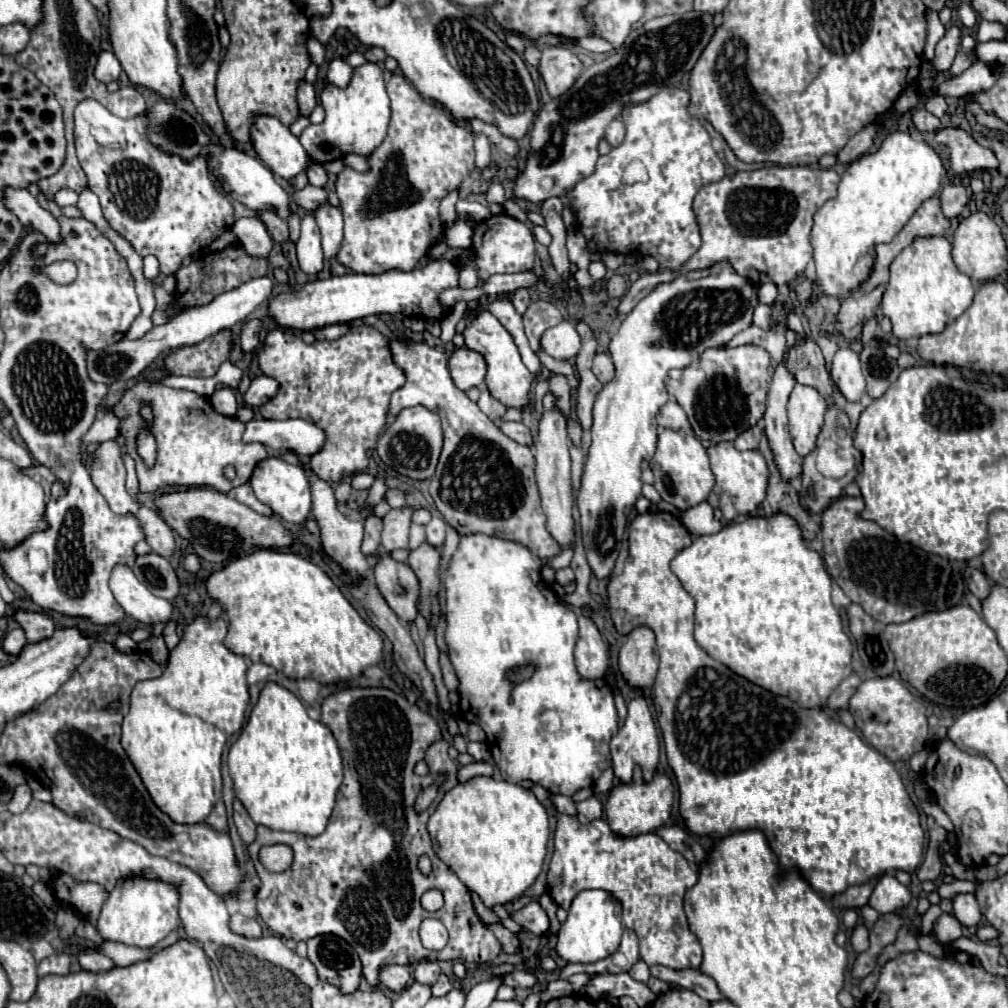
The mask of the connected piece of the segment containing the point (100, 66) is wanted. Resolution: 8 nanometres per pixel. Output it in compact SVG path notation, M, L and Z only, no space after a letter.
M102 51L98 55L98 63L96 63L96 79L100 79L102 83L110 83L110 81L118 81L120 77L120 61L116 59L116 55L112 51Z

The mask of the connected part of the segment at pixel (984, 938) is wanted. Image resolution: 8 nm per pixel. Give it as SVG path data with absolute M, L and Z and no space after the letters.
M982 925L982 927L978 927L978 933L976 933L976 937L982 941L982 943L990 943L990 941L994 941L994 939L998 939L998 931L992 927L992 925Z

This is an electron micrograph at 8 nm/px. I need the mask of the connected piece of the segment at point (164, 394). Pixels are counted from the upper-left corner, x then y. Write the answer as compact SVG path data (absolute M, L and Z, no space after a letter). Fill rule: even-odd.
M140 381L130 387L122 401L114 407L114 413L122 421L120 433L126 437L126 447L132 459L136 461L136 473L140 481L140 489L146 493L158 493L164 487L192 487L204 485L212 487L220 493L228 493L232 487L246 483L262 459L268 457L266 447L260 443L240 443L240 435L244 431L244 423L236 417L220 415L212 409L206 397L200 397L192 391L178 391L164 385L154 385L148 381ZM148 405L152 409L152 423L146 423L140 415L140 409ZM148 429L158 447L156 463L152 469L144 465L144 459L136 451L138 435ZM226 465L236 467L236 479L224 479L222 471Z

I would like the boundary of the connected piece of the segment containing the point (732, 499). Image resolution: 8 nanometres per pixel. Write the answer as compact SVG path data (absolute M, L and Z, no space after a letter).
M726 441L712 445L708 449L708 455L710 455L712 473L716 477L716 485L708 497L708 503L712 507L718 507L726 521L732 521L738 515L752 515L764 501L768 487L768 465L762 453L758 449L738 451L732 443Z

